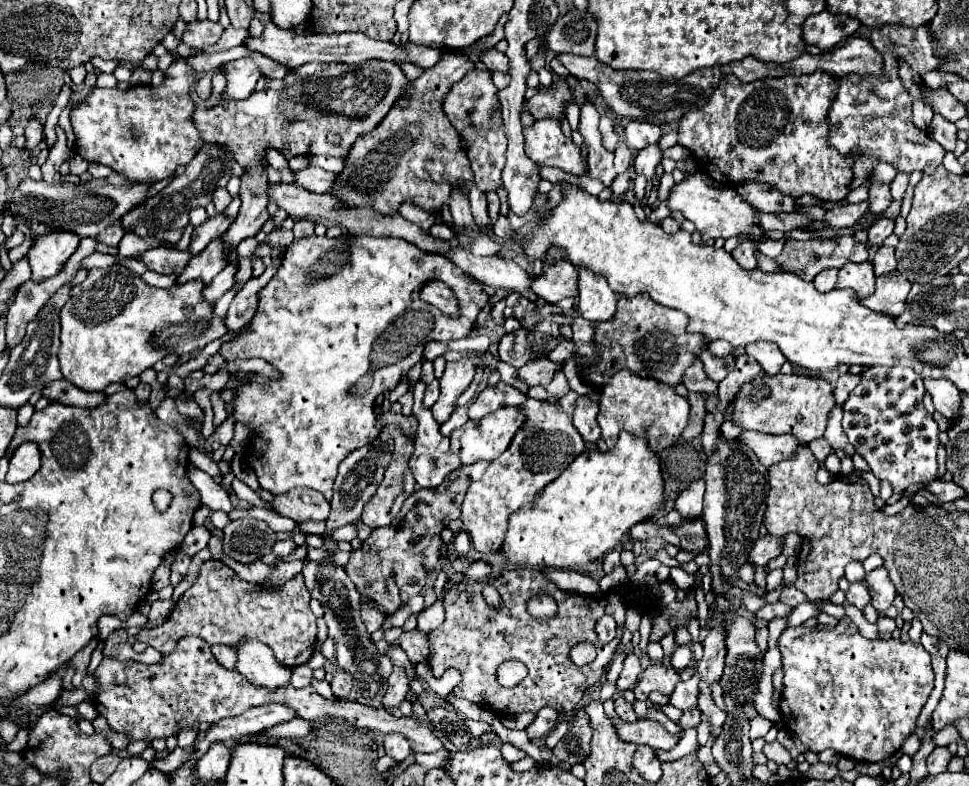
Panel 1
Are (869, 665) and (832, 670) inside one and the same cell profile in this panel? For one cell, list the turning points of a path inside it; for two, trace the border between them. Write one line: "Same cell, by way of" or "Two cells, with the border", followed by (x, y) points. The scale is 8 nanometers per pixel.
Same cell, by way of (868, 663), (857, 661)

